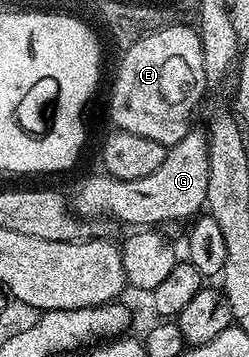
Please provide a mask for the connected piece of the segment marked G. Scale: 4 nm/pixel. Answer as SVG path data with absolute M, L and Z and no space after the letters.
M190 131L179 143L168 146L163 163L143 179L119 179L108 175L89 177L71 197L72 208L86 219L112 218L129 227L161 227L164 221L196 218L207 199L209 174L209 138L204 132Z

